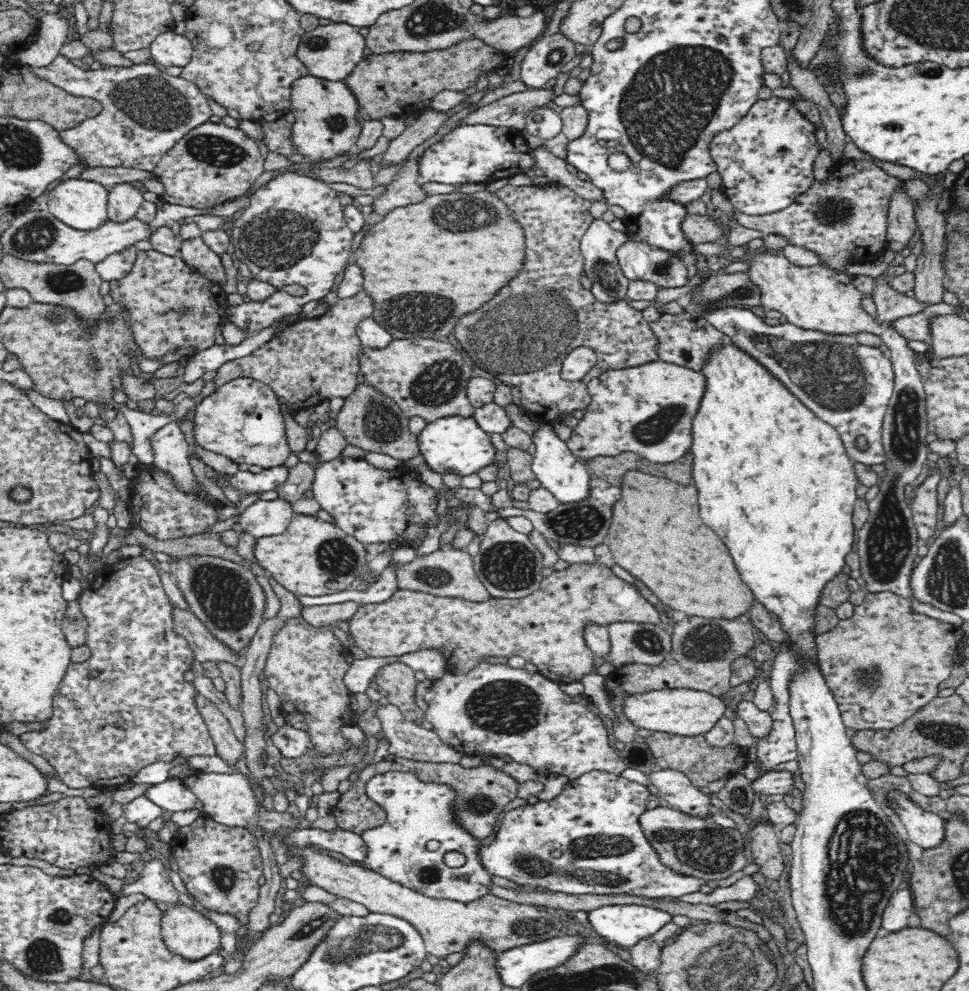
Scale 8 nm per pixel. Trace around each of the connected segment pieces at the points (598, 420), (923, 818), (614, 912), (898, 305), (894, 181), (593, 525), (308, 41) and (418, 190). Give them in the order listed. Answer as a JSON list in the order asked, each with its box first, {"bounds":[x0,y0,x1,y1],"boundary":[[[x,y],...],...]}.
[{"bounds":[566,360,706,464],"boundary":[[[660,360],[640,366],[607,370],[588,382],[591,402],[582,419],[572,428],[571,435],[566,440],[568,448],[575,457],[584,459],[585,462],[596,457],[618,456],[622,453],[636,453],[658,464],[676,461],[691,450],[692,422],[700,407],[704,388],[706,379],[700,371]]]},{"bounds":[890,792,945,850],"boundary":[[[890,792],[891,807],[898,813],[902,824],[912,842],[923,850],[933,849],[942,844],[945,834],[945,821],[918,807],[900,792]]]},{"bounds":[586,905,672,948],"boundary":[[[636,905],[600,906],[586,914],[594,934],[626,948],[656,934],[672,920],[672,916],[662,910]]]},{"bounds":[871,272,932,325],"boundary":[[[885,272],[881,274],[875,273],[875,279],[876,282],[871,297],[876,304],[877,312],[874,318],[878,325],[892,323],[894,320],[904,316],[920,314],[928,306],[932,306],[932,303],[909,301],[905,295],[893,290],[888,284],[890,279],[886,276]]]},{"bounds":[728,160,903,272],"boundary":[[[842,160],[837,167],[833,168],[831,175],[825,182],[814,181],[813,185],[804,194],[801,194],[785,209],[775,213],[750,216],[733,207],[732,215],[728,216],[728,218],[736,222],[735,224],[759,230],[764,234],[778,234],[786,237],[789,240],[789,244],[816,251],[818,256],[821,256],[821,264],[830,269],[845,272],[846,268],[844,266],[848,266],[850,262],[857,264],[863,261],[872,263],[873,267],[875,267],[877,266],[877,259],[886,250],[888,200],[890,200],[890,194],[898,186],[903,186],[902,179],[888,175],[870,161]]]},{"bounds":[518,476,620,548],"boundary":[[[592,476],[588,484],[588,498],[582,498],[578,502],[562,502],[550,510],[550,512],[532,512],[530,509],[521,509],[518,516],[525,516],[530,520],[533,528],[553,545],[566,546],[565,544],[574,544],[575,546],[584,546],[592,548],[605,542],[606,535],[613,519],[614,502],[620,498],[620,488],[606,482],[602,479]]]},{"bounds":[296,23,366,81],"boundary":[[[332,23],[318,25],[316,29],[305,32],[298,42],[296,54],[302,65],[306,66],[309,76],[327,81],[345,81],[363,60],[362,54],[366,46],[365,37],[358,34],[355,27],[346,23]]]},{"bounds":[373,159,426,216],"boundary":[[[416,159],[406,162],[395,179],[389,183],[386,192],[374,199],[373,210],[376,214],[384,216],[393,208],[416,204],[426,198],[426,192],[419,185],[423,180],[419,178],[416,166]]]}]

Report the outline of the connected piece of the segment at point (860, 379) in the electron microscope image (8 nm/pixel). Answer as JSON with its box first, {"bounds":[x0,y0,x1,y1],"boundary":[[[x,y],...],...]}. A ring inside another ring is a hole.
{"bounds":[704,308,894,465],"boundary":[[[724,308],[711,311],[704,317],[714,328],[720,330],[730,341],[746,351],[748,355],[758,359],[778,380],[788,387],[788,390],[799,398],[817,418],[834,427],[843,440],[847,455],[854,461],[868,465],[884,464],[884,449],[882,446],[883,420],[893,394],[894,371],[891,359],[872,346],[862,346],[854,335],[825,334],[818,330],[805,330],[800,326],[786,323],[768,325],[763,316],[753,314],[743,308]],[[866,436],[868,450],[861,452],[856,449],[856,438]]]}

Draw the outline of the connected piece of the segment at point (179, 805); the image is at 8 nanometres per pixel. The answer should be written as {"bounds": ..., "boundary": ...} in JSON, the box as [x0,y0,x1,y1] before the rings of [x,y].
{"bounds":[143,779,203,813],"boundary":[[[169,779],[159,784],[147,786],[143,796],[168,813],[190,810],[194,806],[203,810],[202,803],[180,779]]]}

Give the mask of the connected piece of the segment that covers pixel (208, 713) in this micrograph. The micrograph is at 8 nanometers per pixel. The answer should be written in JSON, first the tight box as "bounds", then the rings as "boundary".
{"bounds":[194,692,245,765],"boundary":[[[199,692],[194,694],[194,705],[197,706],[206,727],[208,727],[211,738],[216,745],[216,751],[218,751],[217,755],[228,765],[235,765],[245,748],[236,739],[226,716],[216,707],[214,702],[211,702]]]}

